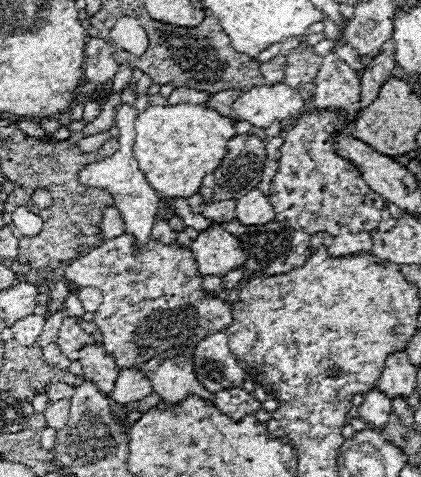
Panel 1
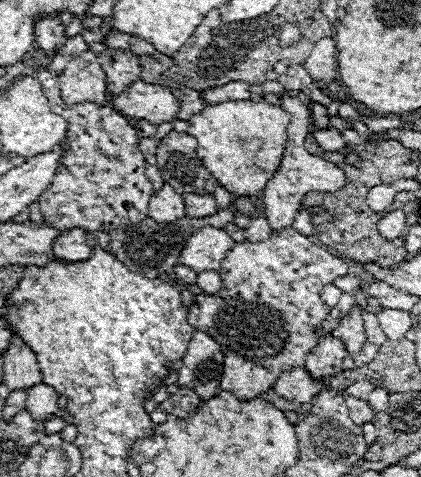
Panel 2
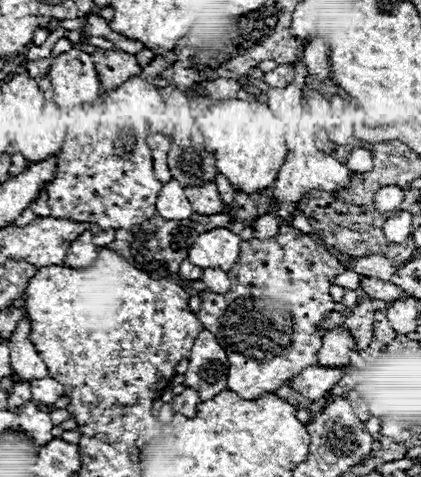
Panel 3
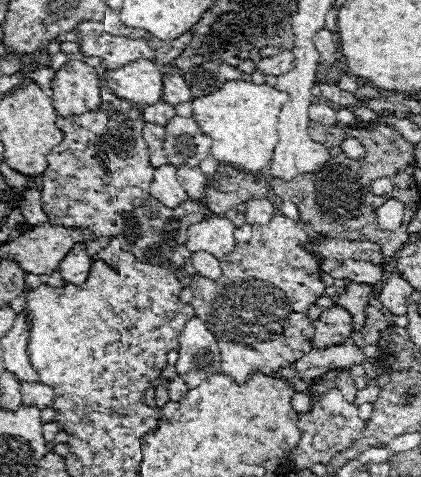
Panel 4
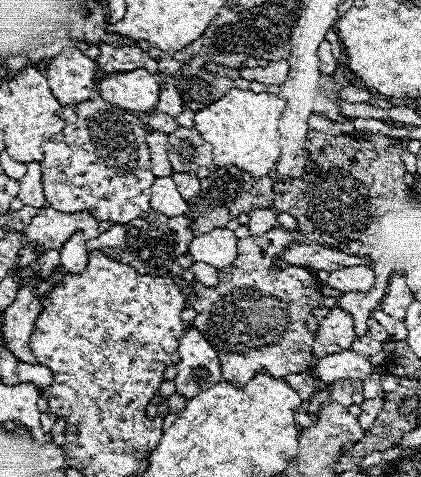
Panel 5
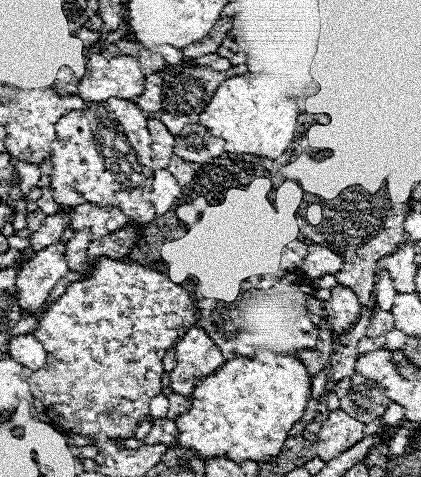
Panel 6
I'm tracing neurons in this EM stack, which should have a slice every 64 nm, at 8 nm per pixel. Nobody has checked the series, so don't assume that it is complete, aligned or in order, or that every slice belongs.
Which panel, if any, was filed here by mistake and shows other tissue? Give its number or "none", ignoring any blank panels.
none

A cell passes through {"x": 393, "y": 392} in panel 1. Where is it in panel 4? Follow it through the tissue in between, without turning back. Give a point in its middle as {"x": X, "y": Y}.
{"x": 15, "y": 344}

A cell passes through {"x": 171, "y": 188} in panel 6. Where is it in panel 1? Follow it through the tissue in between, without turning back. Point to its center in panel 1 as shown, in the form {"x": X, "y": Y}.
{"x": 253, "y": 209}

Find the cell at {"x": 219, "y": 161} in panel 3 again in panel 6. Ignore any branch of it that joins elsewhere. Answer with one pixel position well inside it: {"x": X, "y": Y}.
{"x": 254, "y": 114}

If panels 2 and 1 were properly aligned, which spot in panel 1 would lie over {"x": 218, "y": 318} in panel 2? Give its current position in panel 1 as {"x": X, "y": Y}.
{"x": 202, "y": 318}

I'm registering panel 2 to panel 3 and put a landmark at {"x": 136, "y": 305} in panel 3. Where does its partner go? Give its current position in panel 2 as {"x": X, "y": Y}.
{"x": 129, "y": 305}

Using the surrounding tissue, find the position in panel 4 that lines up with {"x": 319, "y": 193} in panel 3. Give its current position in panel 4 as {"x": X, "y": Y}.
{"x": 312, "y": 181}

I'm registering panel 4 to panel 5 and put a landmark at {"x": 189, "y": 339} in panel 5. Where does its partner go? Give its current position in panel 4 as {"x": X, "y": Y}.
{"x": 189, "y": 327}

